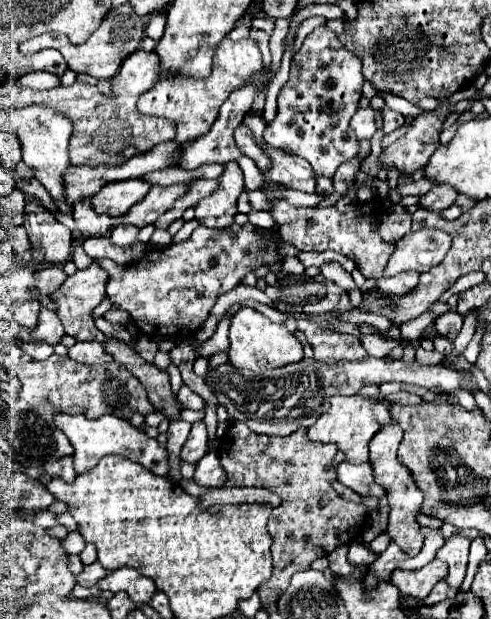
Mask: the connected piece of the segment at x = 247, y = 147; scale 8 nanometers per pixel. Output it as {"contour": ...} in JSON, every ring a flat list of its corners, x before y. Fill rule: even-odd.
{"contour":[[239,126,239,128,235,130,235,142,237,142,237,148,239,148,245,156,249,156,249,158,255,160,255,164,257,164,257,168,259,168,261,172,265,172,265,170,269,168,269,158,265,156,265,152,261,150,261,146,255,144,253,134,251,134,245,126]]}

